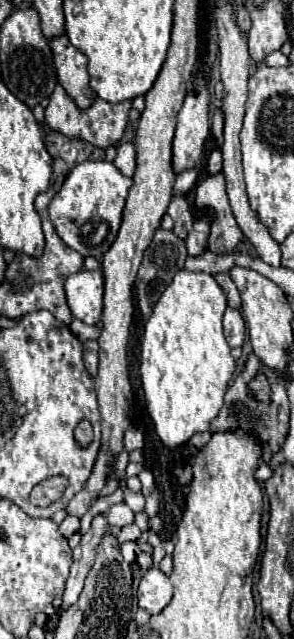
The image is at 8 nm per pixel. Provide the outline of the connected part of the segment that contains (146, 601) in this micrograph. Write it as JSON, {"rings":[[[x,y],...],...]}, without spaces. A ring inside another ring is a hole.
{"rings":[[[149,567],[137,589],[139,607],[155,615],[169,605],[171,597],[173,597],[173,585],[169,583],[169,577],[163,575],[157,567]]]}

